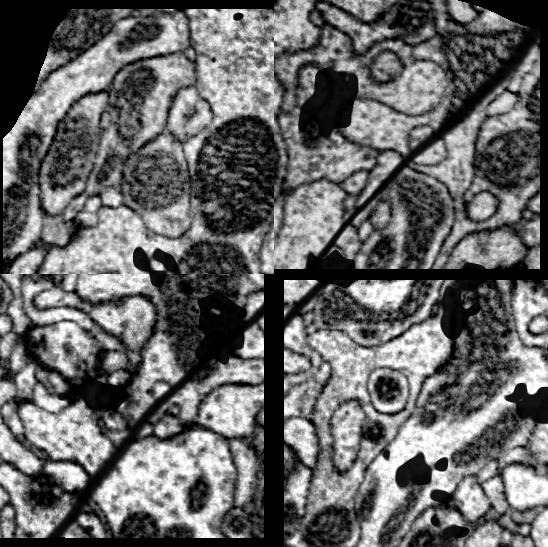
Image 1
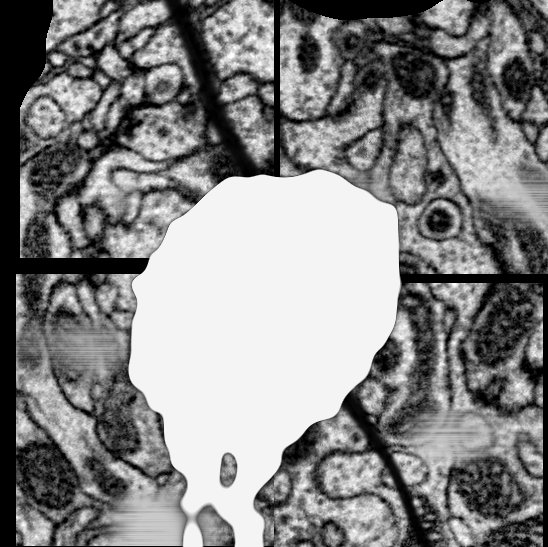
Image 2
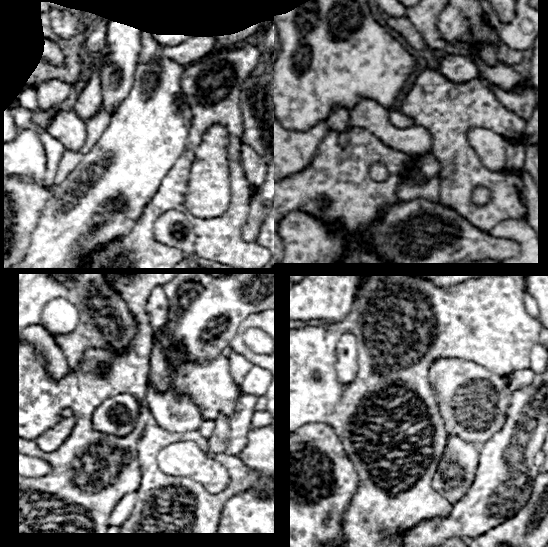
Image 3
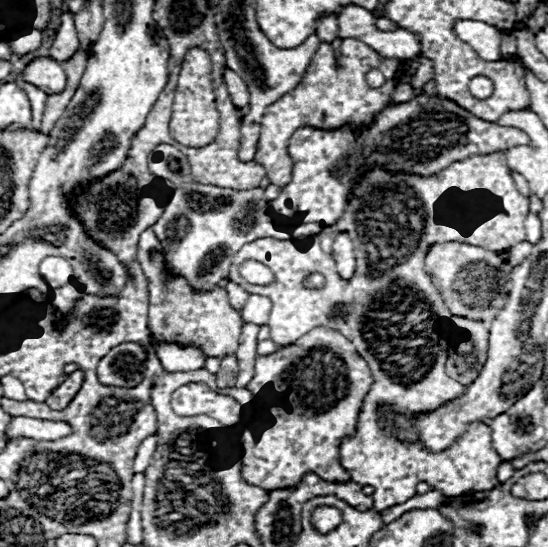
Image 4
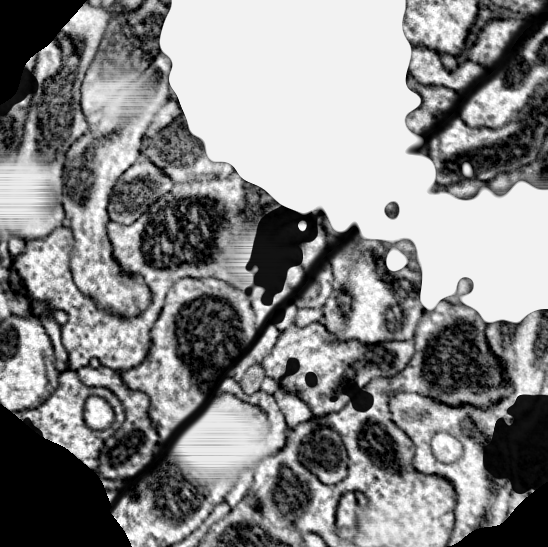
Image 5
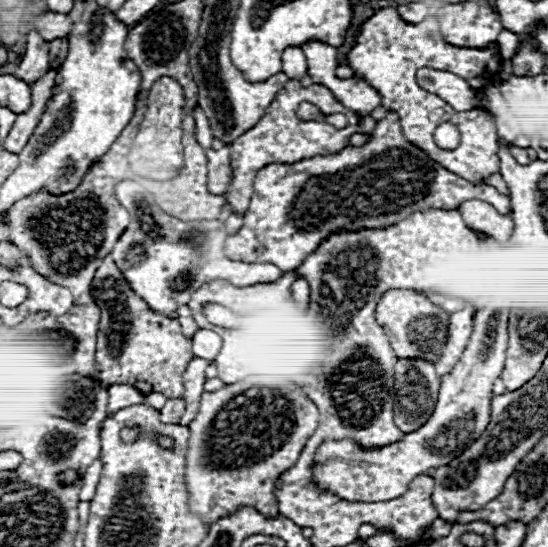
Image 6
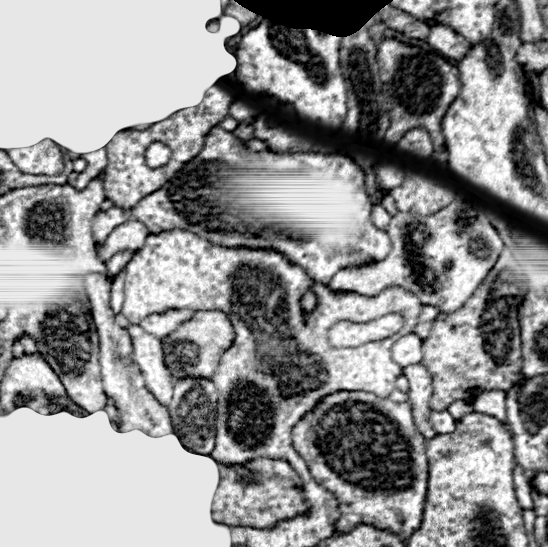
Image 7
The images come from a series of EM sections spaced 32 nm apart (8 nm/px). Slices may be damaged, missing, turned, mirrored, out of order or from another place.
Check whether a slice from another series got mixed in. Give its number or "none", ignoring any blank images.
none

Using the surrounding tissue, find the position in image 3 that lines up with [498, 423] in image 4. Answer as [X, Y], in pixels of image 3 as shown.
[476, 543]

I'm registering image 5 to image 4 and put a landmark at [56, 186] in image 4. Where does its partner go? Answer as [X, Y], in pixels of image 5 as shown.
[509, 393]

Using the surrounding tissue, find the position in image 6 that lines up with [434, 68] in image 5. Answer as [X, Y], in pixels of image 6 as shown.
[352, 86]

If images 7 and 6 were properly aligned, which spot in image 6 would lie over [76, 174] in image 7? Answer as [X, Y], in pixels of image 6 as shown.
[527, 151]

